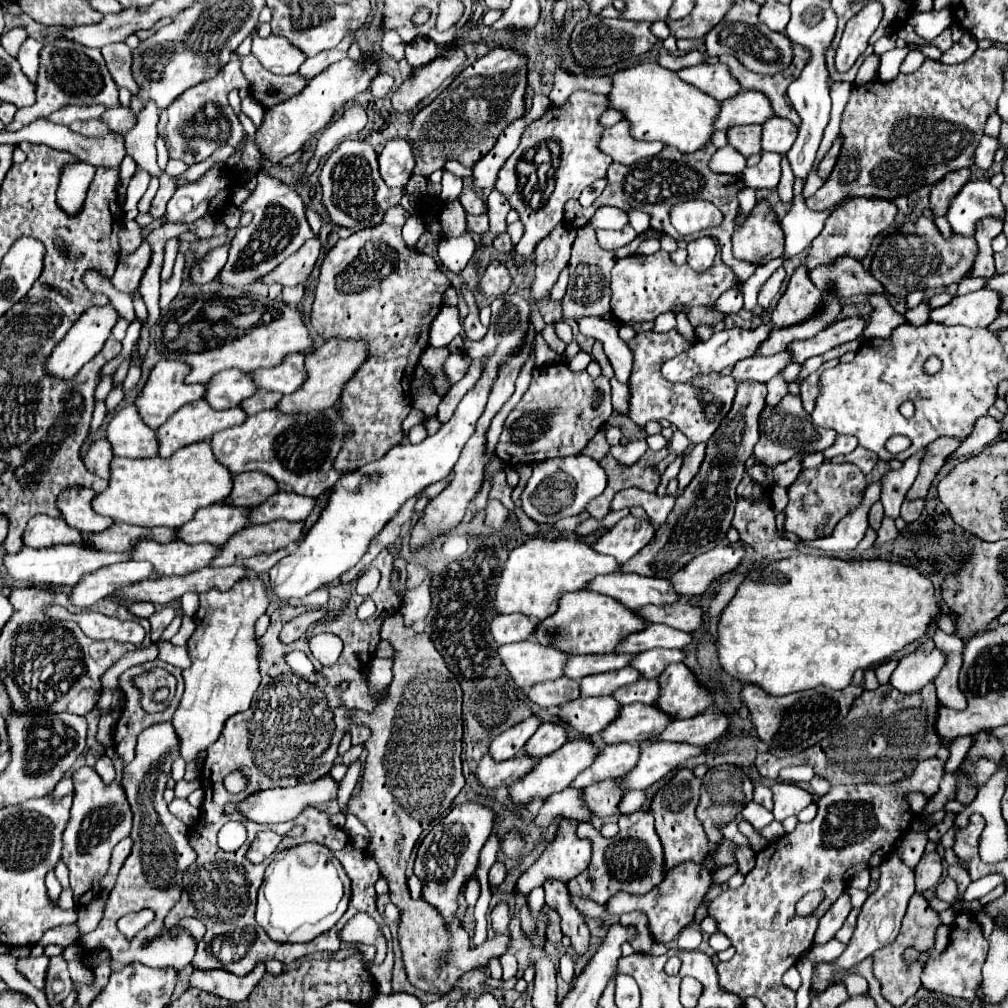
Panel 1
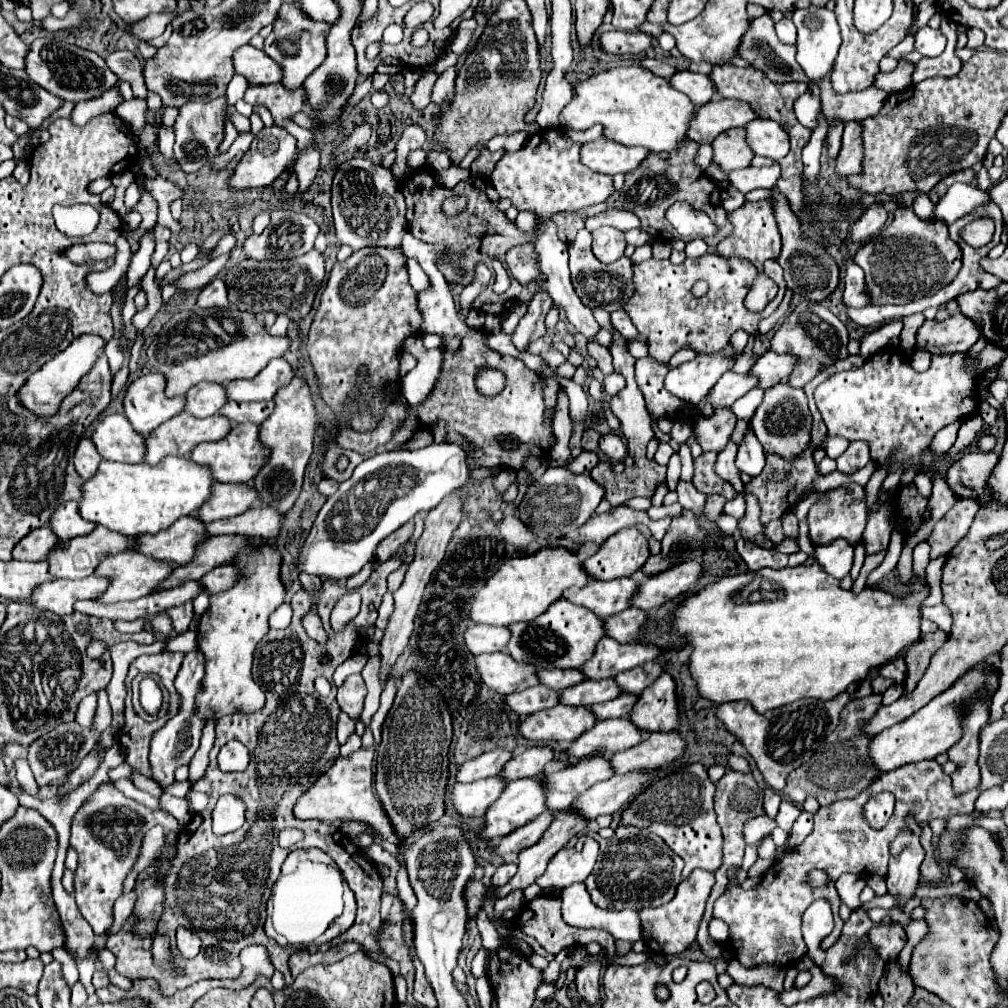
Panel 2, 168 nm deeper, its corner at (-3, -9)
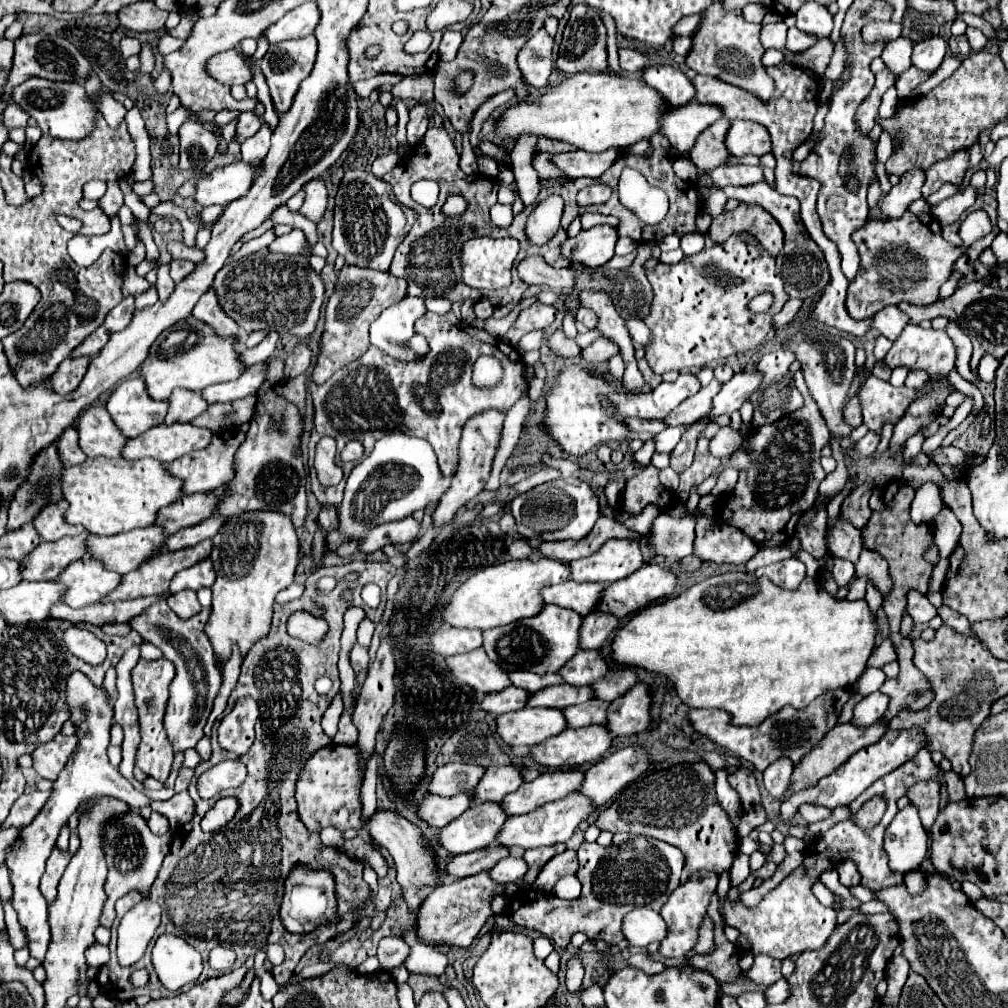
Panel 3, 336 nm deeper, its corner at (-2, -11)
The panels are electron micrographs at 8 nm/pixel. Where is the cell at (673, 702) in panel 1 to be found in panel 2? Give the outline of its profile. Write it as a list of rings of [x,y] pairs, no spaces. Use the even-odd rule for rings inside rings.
[[[668,672],[640,694],[630,720],[648,732],[672,732],[680,726],[676,682]]]

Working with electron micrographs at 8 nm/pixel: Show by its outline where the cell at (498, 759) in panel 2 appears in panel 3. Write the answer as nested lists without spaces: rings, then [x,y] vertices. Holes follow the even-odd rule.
[[[473,764],[439,766],[431,776],[427,792],[437,796],[455,796],[459,792],[469,792],[471,788],[475,788],[479,776],[483,776],[483,770],[485,768]]]

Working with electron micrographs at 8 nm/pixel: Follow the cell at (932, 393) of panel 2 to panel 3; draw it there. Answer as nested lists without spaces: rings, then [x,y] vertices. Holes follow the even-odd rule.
[[[871,374],[865,386],[861,388],[863,422],[869,426],[869,430],[881,432],[885,422],[897,424],[913,400],[915,400],[913,388],[907,386],[895,388],[889,382],[883,382]]]

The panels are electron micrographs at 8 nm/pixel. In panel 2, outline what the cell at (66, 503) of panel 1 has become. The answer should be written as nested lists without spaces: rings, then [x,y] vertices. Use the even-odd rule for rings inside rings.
[[[74,500],[70,502],[64,502],[60,504],[52,518],[50,518],[50,528],[54,530],[54,534],[60,538],[60,540],[72,540],[76,536],[84,536],[84,534],[90,534],[96,524],[84,520],[80,516],[80,510],[78,510],[78,504]]]

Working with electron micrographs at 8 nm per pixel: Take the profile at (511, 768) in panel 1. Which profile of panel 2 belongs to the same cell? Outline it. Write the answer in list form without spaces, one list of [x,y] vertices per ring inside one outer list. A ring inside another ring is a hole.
[[[488,778],[476,780],[468,784],[456,784],[452,790],[452,804],[462,818],[470,816],[484,816],[488,806],[492,806],[506,788],[506,780]]]

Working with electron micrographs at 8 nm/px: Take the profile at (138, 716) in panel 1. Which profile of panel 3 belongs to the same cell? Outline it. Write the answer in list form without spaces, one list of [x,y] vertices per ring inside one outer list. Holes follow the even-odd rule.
[[[159,658],[153,662],[139,660],[137,666],[133,668],[135,704],[139,708],[139,724],[141,724],[141,744],[139,744],[135,766],[139,766],[147,776],[153,776],[161,782],[167,780],[173,762],[173,746],[163,728],[163,716],[169,700],[169,684],[173,678],[175,678],[175,666],[167,658]]]

